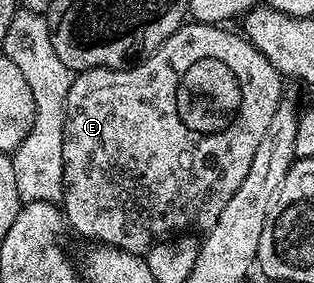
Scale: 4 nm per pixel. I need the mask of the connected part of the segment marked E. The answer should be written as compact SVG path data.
M193 20L187 21L176 32L172 32L172 36L168 36L168 40L164 40L164 44L160 44L160 48L156 48L147 58L141 59L134 63L133 66L127 66L124 70L109 70L108 68L96 68L95 70L84 70L74 74L74 83L72 88L68 88L68 100L66 101L66 115L64 116L64 184L62 185L62 211L63 217L70 225L82 236L92 239L92 242L112 246L122 251L136 255L143 255L152 246L160 241L169 239L177 234L188 232L190 228L194 227L199 232L205 232L214 226L220 214L224 212L225 205L229 200L232 200L233 194L236 193L236 188L240 188L240 183L243 182L244 176L248 176L248 167L252 164L252 155L256 153L256 148L260 144L260 139L264 136L264 132L268 129L268 124L272 121L272 116L276 113L276 108L280 104L282 95L284 93L284 79L279 74L276 68L272 68L272 64L268 64L268 60L251 42L238 32L233 34L232 31L226 30L230 28L223 28L218 24L211 24L208 22L195 22Z

